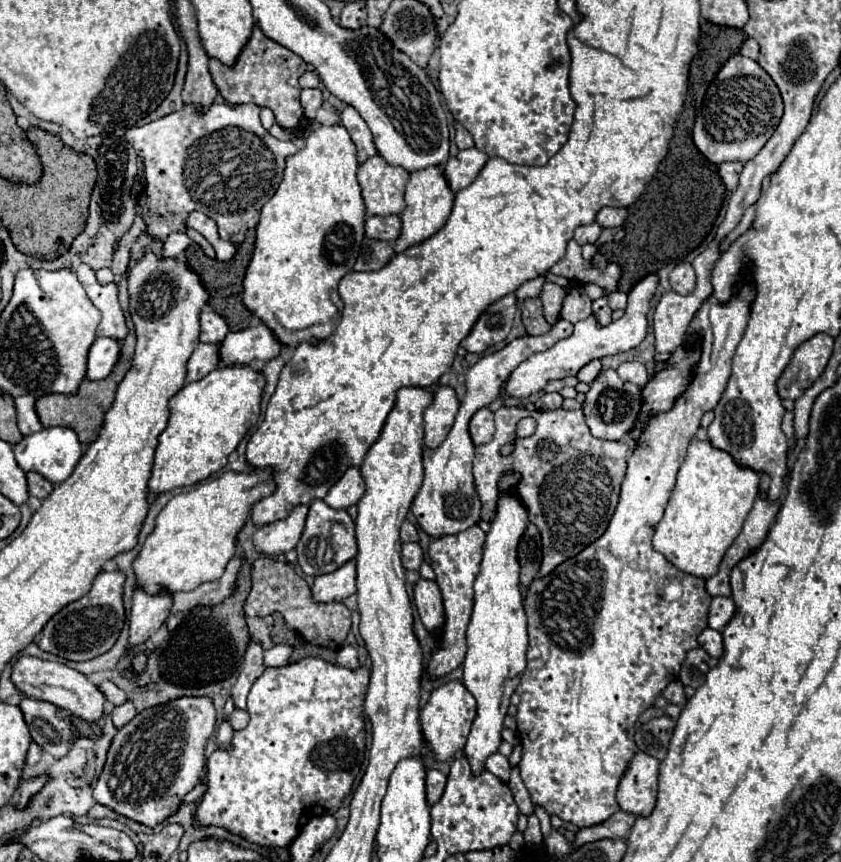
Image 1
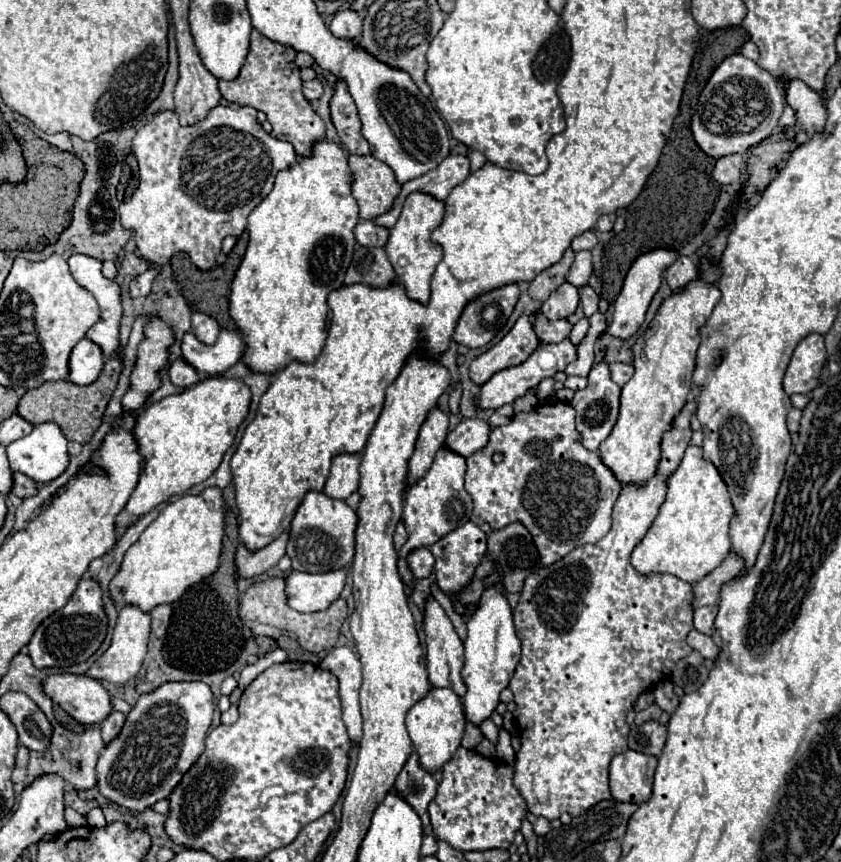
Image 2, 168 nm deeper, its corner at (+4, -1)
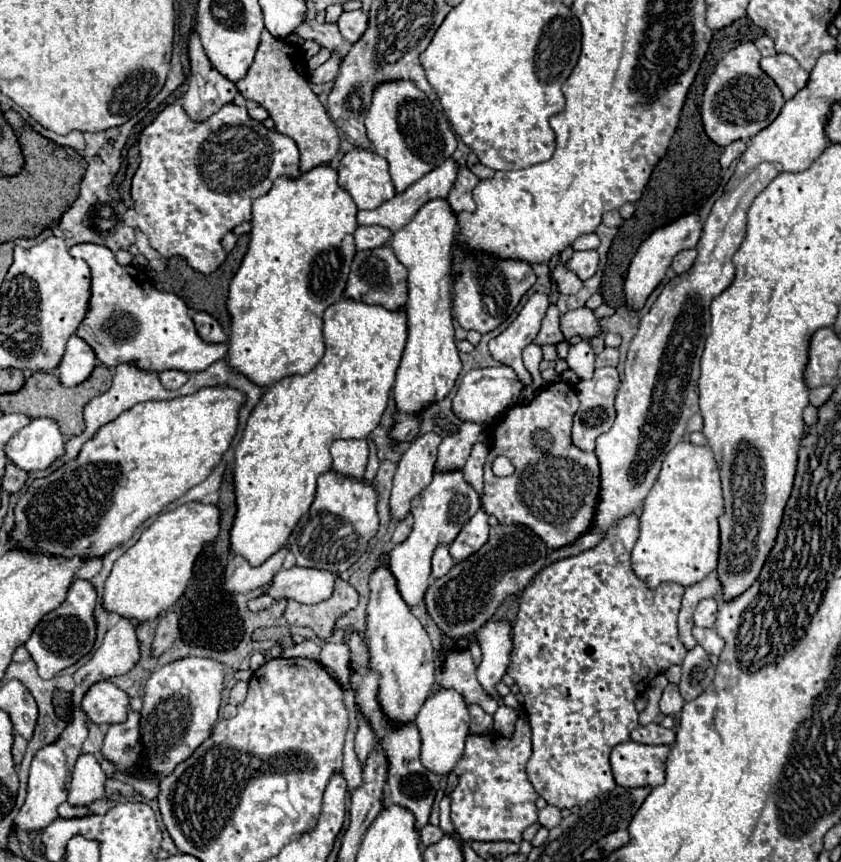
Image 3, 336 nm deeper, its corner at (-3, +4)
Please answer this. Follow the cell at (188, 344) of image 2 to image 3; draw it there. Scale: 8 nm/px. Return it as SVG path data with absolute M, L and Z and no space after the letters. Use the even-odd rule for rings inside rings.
M82 243L74 245L70 255L84 259L92 271L90 309L76 335L94 349L98 361L102 361L106 367L134 361L140 369L148 371L178 369L198 373L226 357L228 343L212 345L200 341L194 321L188 315L188 307L178 295L156 291L148 277L144 273L140 275L130 265L120 267L108 247Z

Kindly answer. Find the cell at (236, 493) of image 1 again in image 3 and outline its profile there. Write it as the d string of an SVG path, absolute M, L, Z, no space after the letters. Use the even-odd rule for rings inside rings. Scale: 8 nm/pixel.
M194 501L194 503L186 503L186 505L180 505L180 507L176 507L176 509L172 509L172 511L168 511L168 513L158 513L158 515L154 515L154 518L150 518L148 520L152 520L152 525L148 527L148 529L144 529L142 531L142 535L140 535L140 539L114 563L114 567L112 567L112 573L110 573L110 577L106 579L106 587L104 587L104 609L106 611L110 611L110 613L118 613L118 615L122 615L122 617L132 617L132 619L138 619L138 621L154 621L160 613L164 613L164 611L168 611L178 599L180 599L180 595L184 593L184 589L186 589L186 585L188 585L188 579L192 577L192 567L194 567L194 563L196 563L196 559L198 559L198 555L202 553L202 549L204 549L204 545L206 543L214 543L216 539L218 539L218 533L220 533L220 509L218 509L218 505L204 505L204 503L200 503L200 501Z

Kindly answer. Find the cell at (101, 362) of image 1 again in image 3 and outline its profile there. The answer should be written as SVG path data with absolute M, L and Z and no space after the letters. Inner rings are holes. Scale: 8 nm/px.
M72 335L66 345L66 355L58 367L58 377L64 387L74 387L80 381L86 381L92 375L92 369L96 367L96 353L92 353L92 347Z

